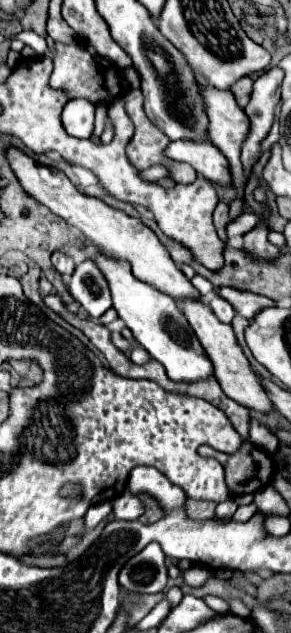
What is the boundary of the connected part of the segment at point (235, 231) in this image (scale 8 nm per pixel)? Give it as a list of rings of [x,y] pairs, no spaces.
[[[246,212],[227,224],[226,233],[230,248],[241,249],[243,244],[242,236],[252,230],[260,219],[255,213]]]

